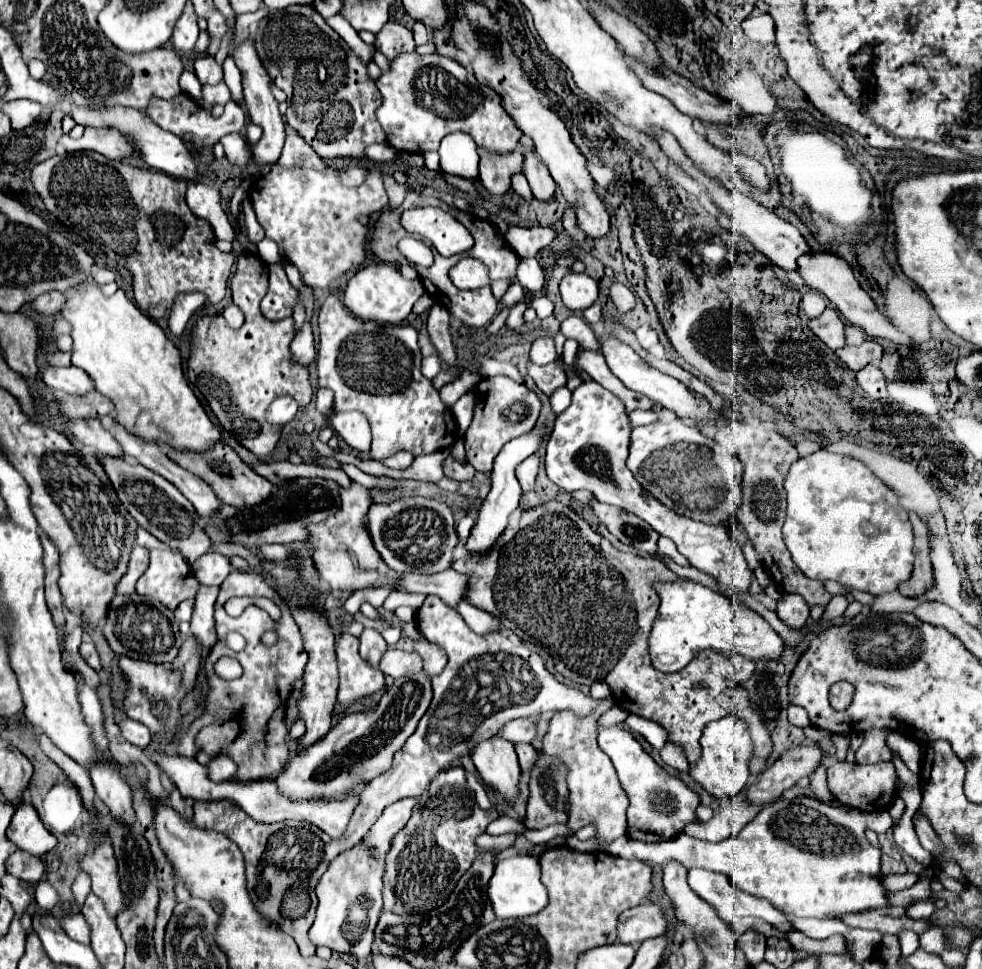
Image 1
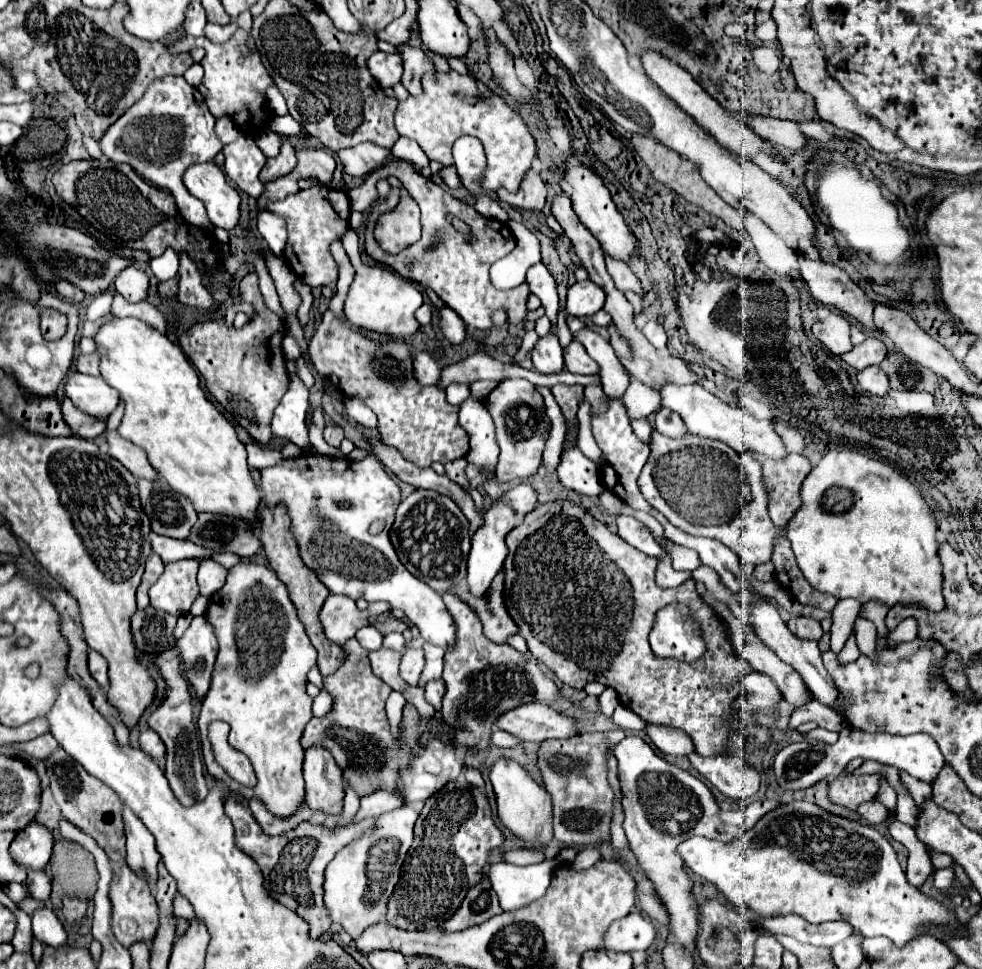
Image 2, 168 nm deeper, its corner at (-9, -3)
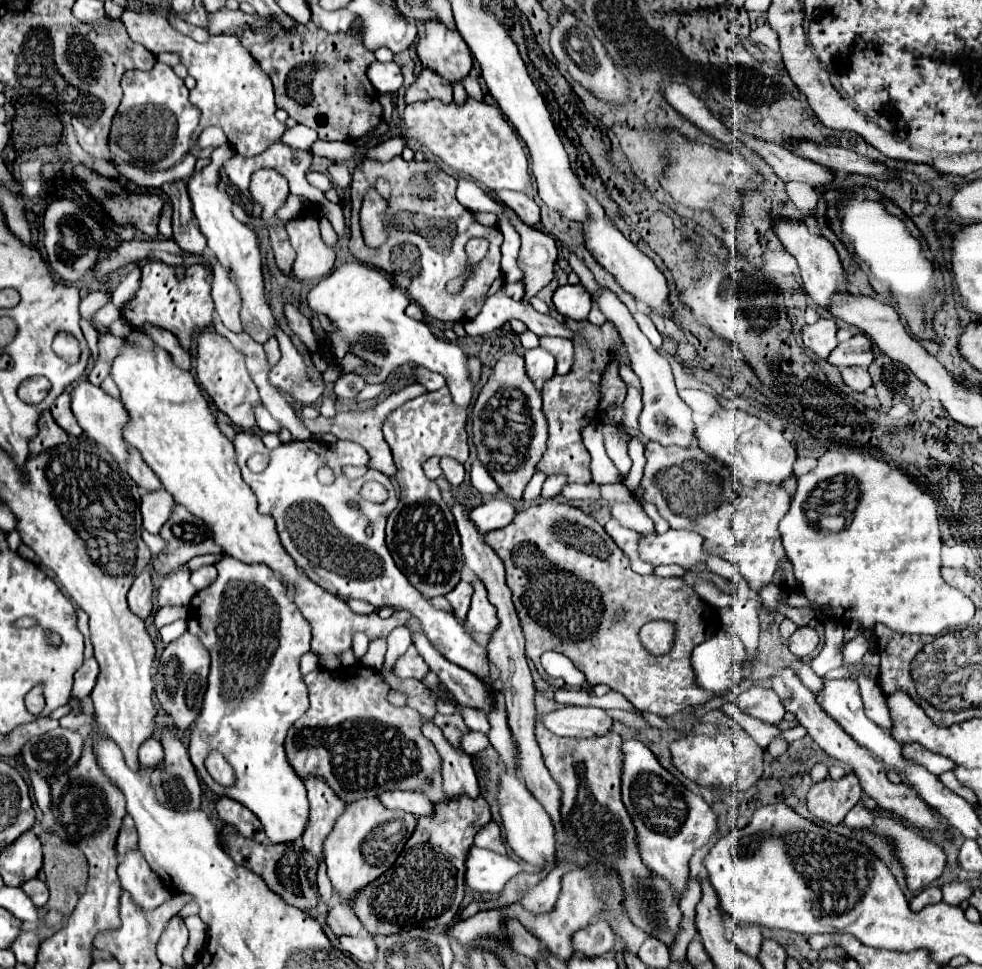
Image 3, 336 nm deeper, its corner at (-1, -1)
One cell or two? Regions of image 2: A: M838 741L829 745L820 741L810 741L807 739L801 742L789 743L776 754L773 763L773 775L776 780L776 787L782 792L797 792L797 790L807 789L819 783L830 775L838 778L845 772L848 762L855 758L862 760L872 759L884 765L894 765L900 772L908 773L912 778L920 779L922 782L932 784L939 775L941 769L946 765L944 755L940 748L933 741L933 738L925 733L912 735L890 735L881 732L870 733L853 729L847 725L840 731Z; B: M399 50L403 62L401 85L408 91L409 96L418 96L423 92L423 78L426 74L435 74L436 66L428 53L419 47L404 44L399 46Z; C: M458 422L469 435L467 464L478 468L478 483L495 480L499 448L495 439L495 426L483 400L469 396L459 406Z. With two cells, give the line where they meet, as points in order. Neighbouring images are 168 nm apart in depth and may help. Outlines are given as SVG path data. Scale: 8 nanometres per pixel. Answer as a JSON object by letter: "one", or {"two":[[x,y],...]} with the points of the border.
{"A":"one","B":"one","C":"one"}

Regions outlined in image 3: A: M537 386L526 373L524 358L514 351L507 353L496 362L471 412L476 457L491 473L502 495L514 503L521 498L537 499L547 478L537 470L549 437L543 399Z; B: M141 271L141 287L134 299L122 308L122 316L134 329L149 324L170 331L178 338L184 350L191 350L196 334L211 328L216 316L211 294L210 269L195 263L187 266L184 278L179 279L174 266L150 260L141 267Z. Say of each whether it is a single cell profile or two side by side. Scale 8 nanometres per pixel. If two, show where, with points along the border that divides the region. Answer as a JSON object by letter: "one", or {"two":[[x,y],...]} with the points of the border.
{"A":{"two":[[536,469],[524,488],[523,497]]},"B":"one"}

